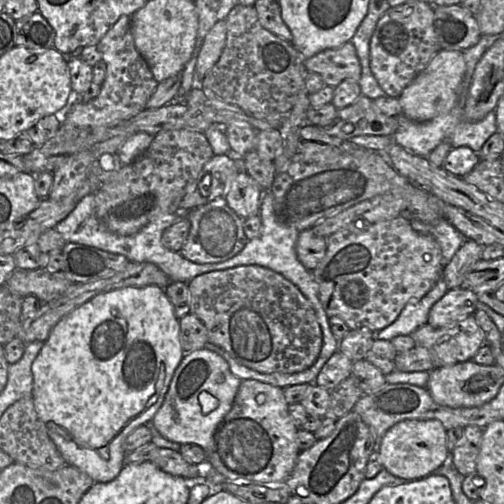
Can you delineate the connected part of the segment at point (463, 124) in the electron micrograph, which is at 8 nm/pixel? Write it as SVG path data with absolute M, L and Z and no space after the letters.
M482 35L479 42L468 48L464 52L466 63L466 71L459 91L459 97L454 108L446 114L441 114L431 120L425 122L416 122L409 120L404 115L400 114L398 118L398 129L391 136L392 140L400 146L420 157L428 157L429 154L442 142L448 142L452 148L467 146L478 154L481 151L484 143L497 132L496 114L495 111L489 112L482 120L471 122L464 118L464 106L468 97L472 77L477 63L484 53L493 45L500 36Z

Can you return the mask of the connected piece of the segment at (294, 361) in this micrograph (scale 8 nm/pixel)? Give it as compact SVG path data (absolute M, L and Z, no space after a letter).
M259 265L206 272L188 282L189 310L207 329L208 341L260 373L293 374L311 367L322 347L315 312L299 288Z

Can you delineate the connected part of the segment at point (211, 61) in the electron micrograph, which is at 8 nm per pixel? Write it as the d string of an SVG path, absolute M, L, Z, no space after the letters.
M219 20L209 30L200 48L196 63L196 84L213 68L225 47L226 20Z

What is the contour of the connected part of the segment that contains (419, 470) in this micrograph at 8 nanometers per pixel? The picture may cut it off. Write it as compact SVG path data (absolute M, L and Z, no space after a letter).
M403 420L389 428L377 451L383 469L392 475L407 479L419 480L432 474L441 467L447 458L446 429L439 420Z

